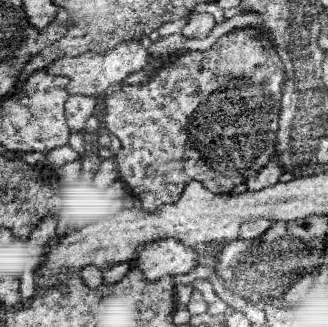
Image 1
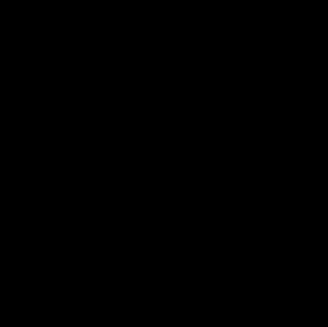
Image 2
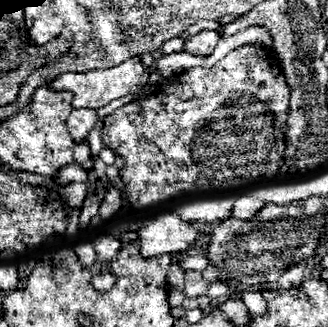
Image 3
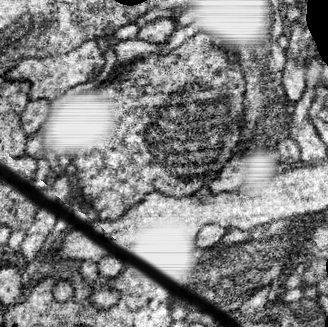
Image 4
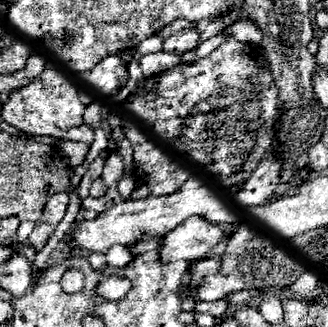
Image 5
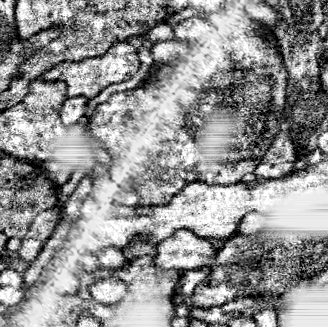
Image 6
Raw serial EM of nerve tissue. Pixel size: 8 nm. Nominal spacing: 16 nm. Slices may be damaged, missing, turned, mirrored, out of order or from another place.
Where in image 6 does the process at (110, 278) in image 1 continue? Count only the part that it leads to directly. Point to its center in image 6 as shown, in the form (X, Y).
(112, 258)

